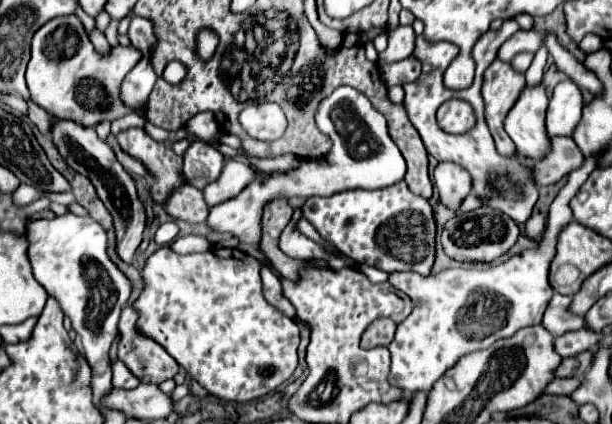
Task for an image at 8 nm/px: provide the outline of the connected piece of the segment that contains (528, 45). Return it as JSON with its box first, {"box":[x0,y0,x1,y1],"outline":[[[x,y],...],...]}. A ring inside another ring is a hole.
{"box":[497,31,553,61],"outline":[[[517,31],[501,45],[497,57],[501,61],[511,61],[521,51],[535,53],[537,49],[541,49],[547,35],[553,35],[553,31]]]}

